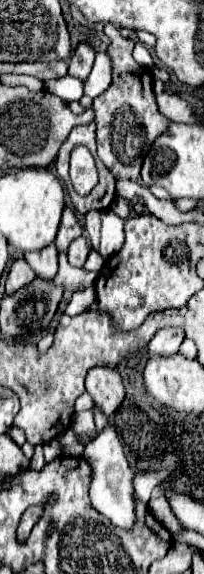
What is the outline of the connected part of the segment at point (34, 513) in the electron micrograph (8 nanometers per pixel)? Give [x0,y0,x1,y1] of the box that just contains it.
[18,504,44,542]

